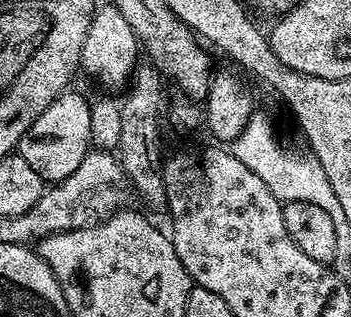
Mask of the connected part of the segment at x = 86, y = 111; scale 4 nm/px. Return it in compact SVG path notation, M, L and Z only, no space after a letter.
M66 91L56 97L47 107L47 111L43 111L43 115L39 115L35 123L31 123L16 148L20 157L27 159L29 166L46 183L60 183L68 179L75 167L79 167L79 163L83 163L85 156L91 152L93 111L88 100L85 102L79 94L73 92Z

